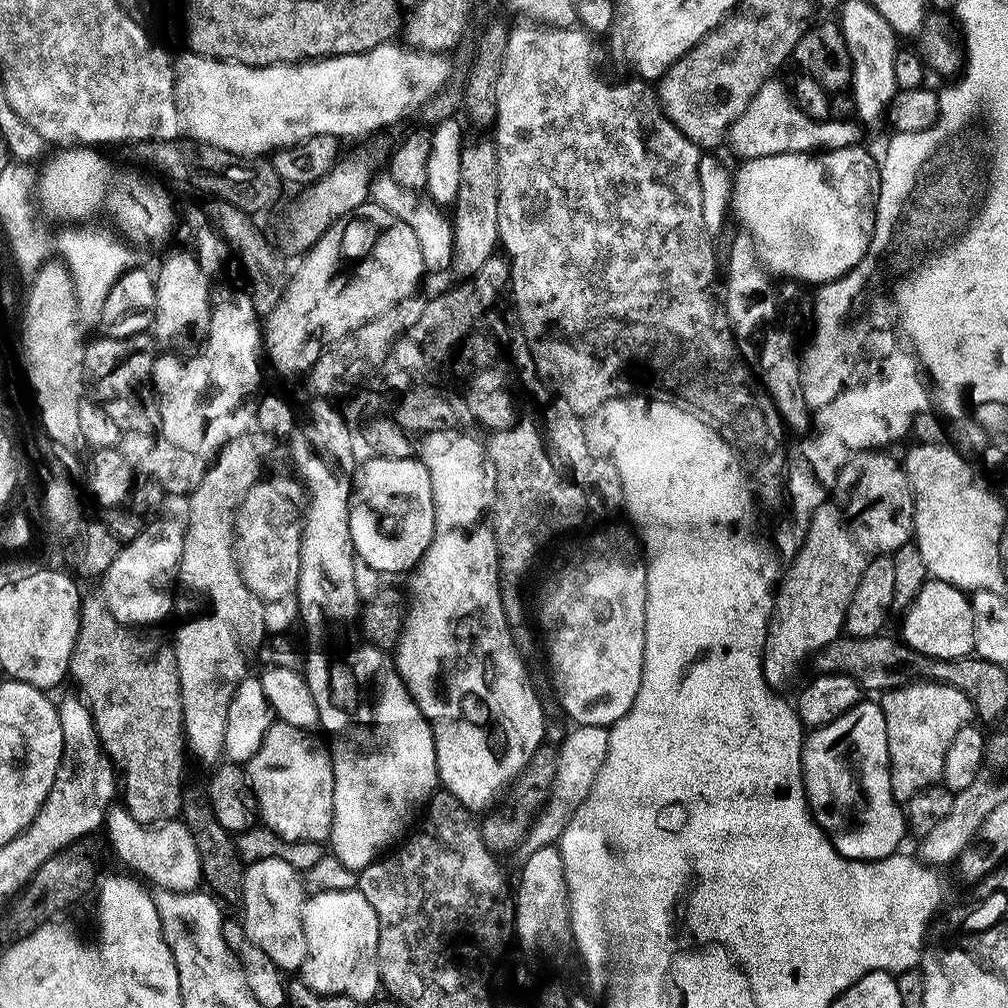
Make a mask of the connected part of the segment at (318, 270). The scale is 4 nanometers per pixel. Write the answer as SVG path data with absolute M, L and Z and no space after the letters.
M373 202L362 205L358 210L346 214L334 226L330 226L330 230L326 230L326 234L319 242L315 244L309 252L303 253L302 259L304 259L304 261L298 266L295 265L294 271L291 273L289 288L286 290L282 302L280 302L278 308L274 310L274 314L270 314L266 318L266 356L270 361L271 367L273 364L284 376L300 376L303 372L306 372L306 374L311 373L319 360L327 355L330 350L343 344L344 341L354 335L356 331L362 330L362 328L366 327L368 324L383 318L384 315L390 314L400 303L415 297L417 293L420 292L420 283L423 282L424 276L426 277L422 249L418 244L418 239L413 230L410 230L410 227L406 226L406 223L402 222L401 219L390 214L389 210L384 210L382 206Z

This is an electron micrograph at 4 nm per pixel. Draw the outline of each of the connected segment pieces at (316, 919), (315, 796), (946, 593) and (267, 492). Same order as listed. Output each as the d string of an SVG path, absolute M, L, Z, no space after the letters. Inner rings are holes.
M358 890L348 892L317 891L316 897L305 899L302 922L308 947L308 961L304 964L305 973L312 972L306 977L309 988L322 996L349 996L362 1006L367 1000L375 998L382 992L380 979L380 923L378 914L374 914L374 906L366 902L366 898Z
M283 722L273 723L261 748L246 765L252 794L263 823L286 842L323 845L330 841L335 812L335 766L331 755L312 748L309 733Z
M929 579L918 598L903 613L903 643L918 656L934 660L966 660L976 651L975 614L972 601L960 589L941 580Z
M261 479L248 493L236 513L234 551L242 582L262 602L291 597L299 582L302 509L306 492L299 479Z

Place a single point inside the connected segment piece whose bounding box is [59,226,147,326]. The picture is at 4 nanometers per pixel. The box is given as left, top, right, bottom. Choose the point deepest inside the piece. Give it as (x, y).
(96, 260)

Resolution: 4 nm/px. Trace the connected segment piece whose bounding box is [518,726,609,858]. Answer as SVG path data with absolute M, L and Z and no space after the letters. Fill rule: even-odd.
M576 726L571 730L573 732L565 738L564 745L559 745L558 748L560 765L558 766L558 778L554 782L552 798L548 802L548 807L541 812L539 820L532 825L524 843L520 845L518 852L521 857L526 858L530 854L538 854L538 850L543 848L559 845L570 822L574 822L578 810L582 810L586 798L590 798L590 790L594 790L594 782L598 782L598 774L606 762L609 729Z

